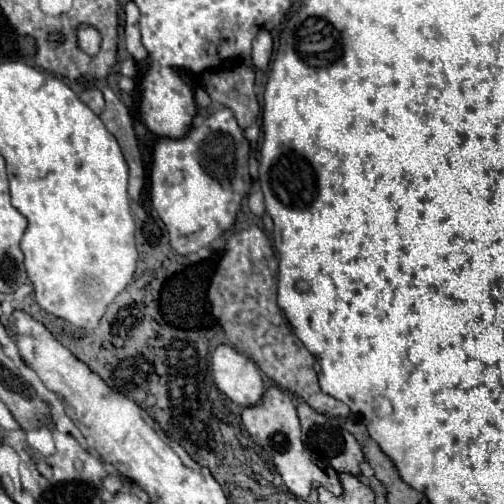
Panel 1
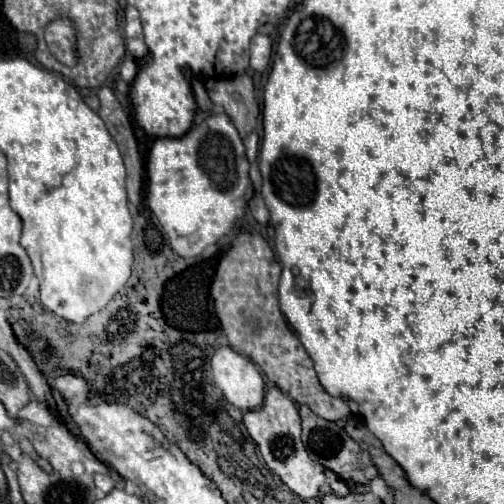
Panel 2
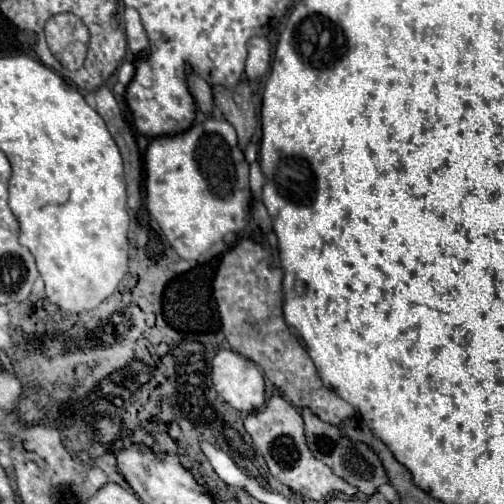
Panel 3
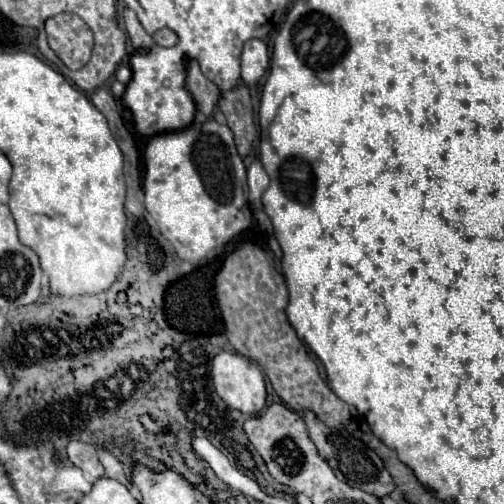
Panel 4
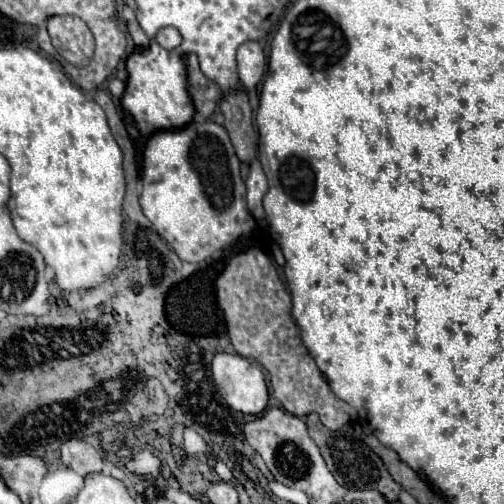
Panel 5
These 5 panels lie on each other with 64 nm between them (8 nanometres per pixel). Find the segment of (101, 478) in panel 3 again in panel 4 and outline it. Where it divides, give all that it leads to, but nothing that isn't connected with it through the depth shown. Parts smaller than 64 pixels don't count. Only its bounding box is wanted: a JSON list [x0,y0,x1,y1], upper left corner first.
[66,440,104,482]

